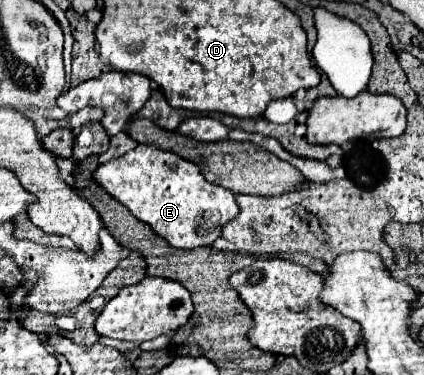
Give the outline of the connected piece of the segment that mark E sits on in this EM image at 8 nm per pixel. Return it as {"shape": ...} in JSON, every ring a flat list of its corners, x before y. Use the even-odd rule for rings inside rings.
{"shape":[[139,144,127,154,101,164,93,172,93,178,135,218,149,224,155,234,175,248,189,250,197,246,211,246,221,234,221,228,239,214,235,194,231,190,207,182,201,176,199,166,193,162,151,144]]}

